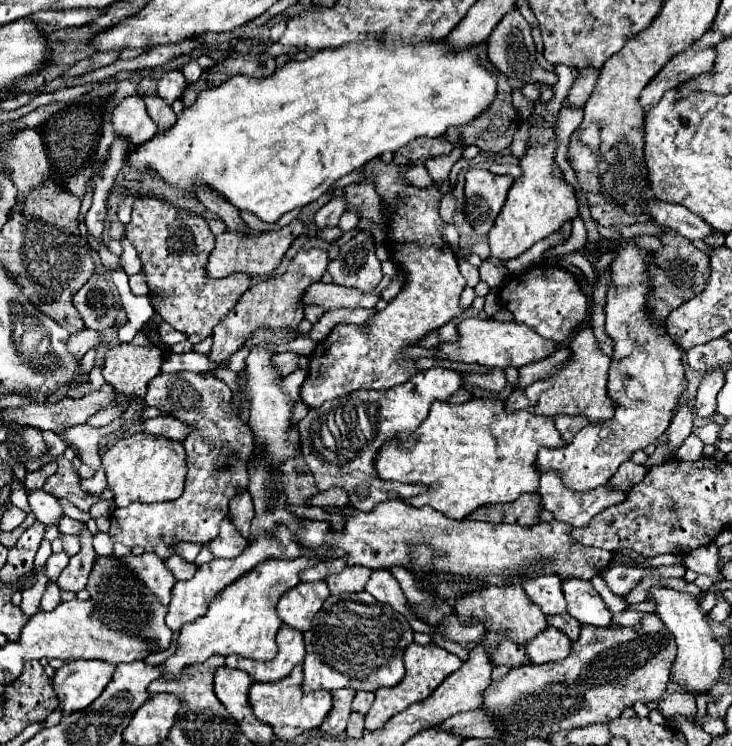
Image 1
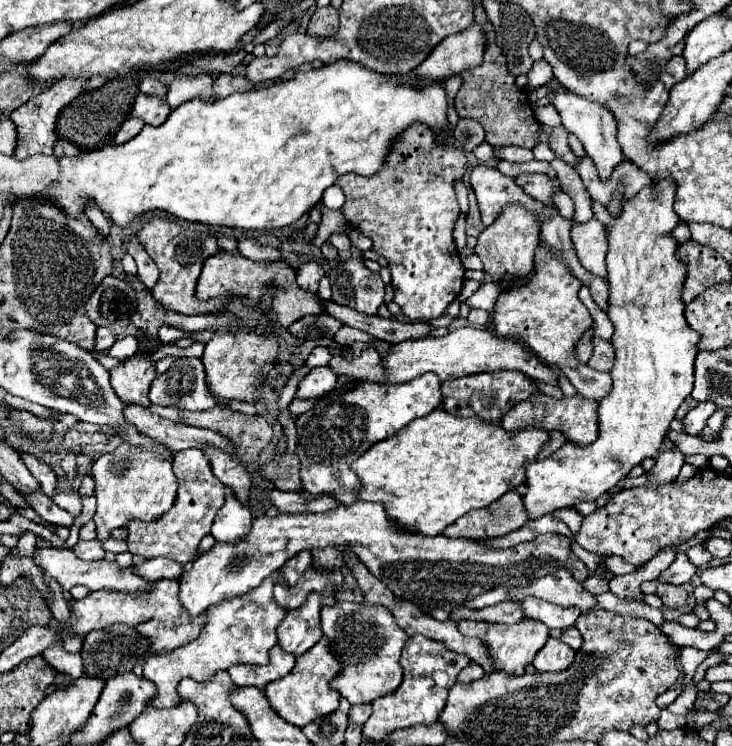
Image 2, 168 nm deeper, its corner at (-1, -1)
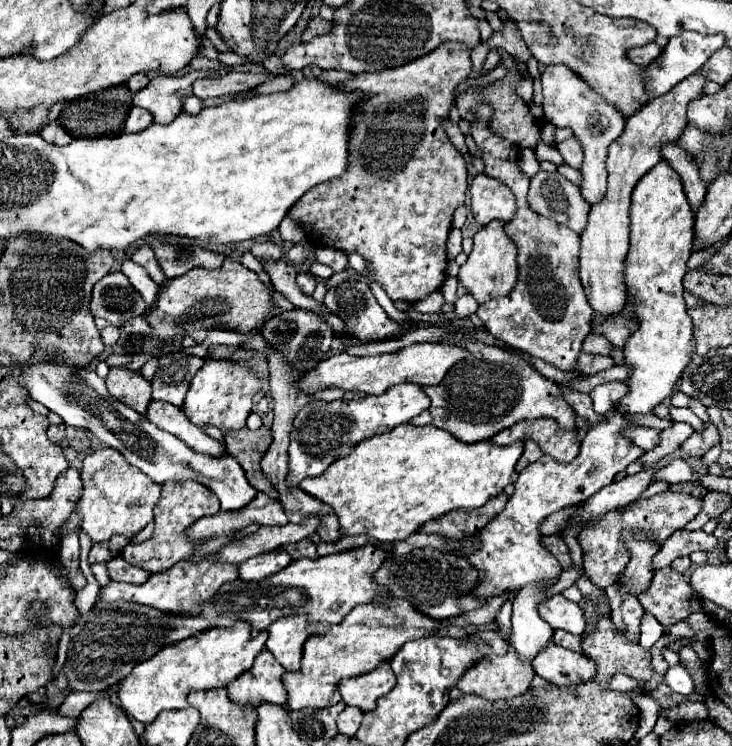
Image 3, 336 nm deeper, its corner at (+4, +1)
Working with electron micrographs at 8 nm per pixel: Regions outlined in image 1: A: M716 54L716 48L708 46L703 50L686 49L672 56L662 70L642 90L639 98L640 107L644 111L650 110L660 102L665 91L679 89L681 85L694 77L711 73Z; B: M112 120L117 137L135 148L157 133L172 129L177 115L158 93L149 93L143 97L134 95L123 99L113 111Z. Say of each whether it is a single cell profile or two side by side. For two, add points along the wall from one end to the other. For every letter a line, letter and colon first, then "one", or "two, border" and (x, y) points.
A: one
B: two, border (143, 97), (147, 114), (156, 125), (158, 132)

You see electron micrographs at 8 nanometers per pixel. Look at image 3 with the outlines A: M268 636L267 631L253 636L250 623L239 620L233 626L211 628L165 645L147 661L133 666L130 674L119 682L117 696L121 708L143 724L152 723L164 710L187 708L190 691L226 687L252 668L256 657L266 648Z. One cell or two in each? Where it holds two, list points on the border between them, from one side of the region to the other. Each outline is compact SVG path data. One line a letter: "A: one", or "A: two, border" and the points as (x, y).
A: one

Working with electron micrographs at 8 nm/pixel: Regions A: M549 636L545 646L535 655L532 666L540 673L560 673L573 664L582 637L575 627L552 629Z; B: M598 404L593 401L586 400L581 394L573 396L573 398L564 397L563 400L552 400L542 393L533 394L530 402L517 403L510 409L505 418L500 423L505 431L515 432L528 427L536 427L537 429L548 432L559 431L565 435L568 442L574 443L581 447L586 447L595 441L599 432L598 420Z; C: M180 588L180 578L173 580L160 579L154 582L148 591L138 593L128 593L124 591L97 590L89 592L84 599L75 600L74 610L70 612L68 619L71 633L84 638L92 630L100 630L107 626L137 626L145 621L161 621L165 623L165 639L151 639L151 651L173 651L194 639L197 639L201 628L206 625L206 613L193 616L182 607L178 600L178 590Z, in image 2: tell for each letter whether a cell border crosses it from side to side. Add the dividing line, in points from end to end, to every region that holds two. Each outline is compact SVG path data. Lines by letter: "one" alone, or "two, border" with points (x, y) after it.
A: two, border (550, 638), (559, 639), (576, 651)
B: one
C: one

